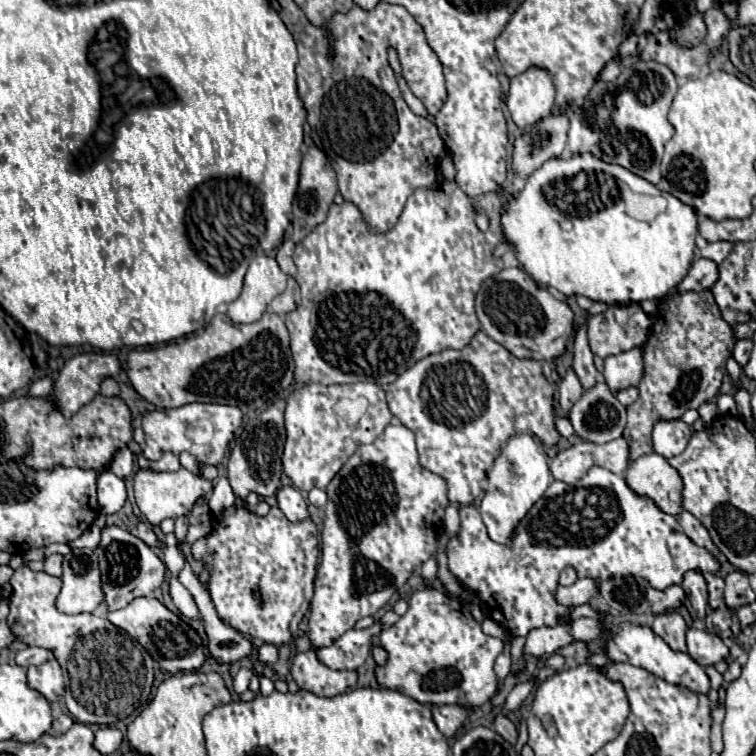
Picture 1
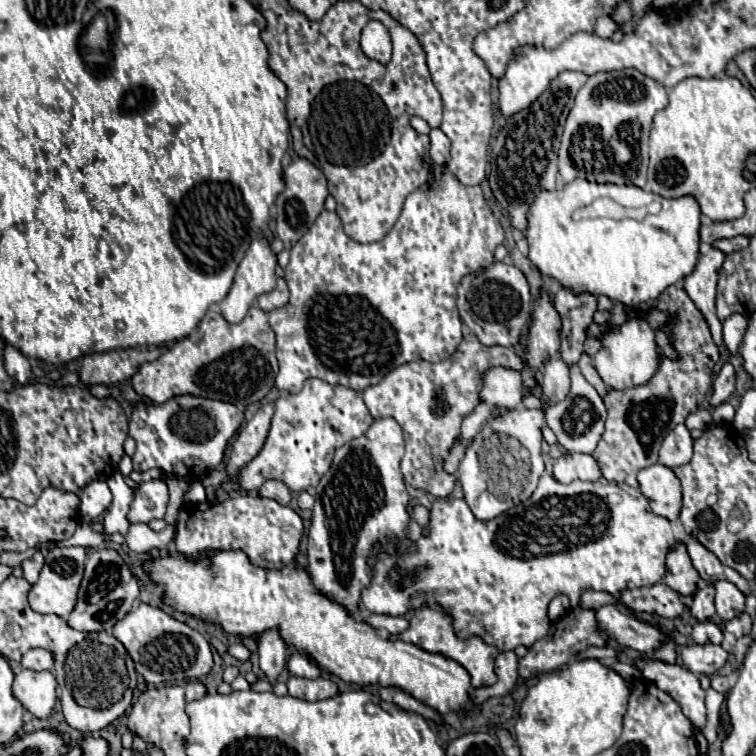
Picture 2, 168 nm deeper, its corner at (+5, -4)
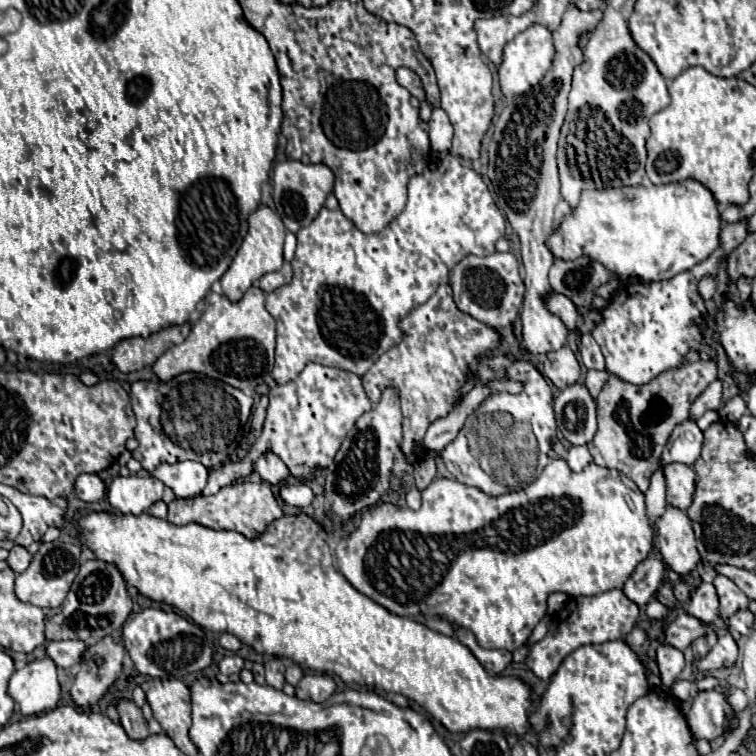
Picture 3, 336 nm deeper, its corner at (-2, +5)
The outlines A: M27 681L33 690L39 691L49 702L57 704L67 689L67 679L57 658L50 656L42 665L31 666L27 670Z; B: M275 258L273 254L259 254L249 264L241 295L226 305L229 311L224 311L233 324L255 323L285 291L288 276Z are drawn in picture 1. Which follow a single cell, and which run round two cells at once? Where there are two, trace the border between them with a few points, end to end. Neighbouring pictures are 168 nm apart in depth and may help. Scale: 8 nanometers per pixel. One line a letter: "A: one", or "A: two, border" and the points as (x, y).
A: one
B: one

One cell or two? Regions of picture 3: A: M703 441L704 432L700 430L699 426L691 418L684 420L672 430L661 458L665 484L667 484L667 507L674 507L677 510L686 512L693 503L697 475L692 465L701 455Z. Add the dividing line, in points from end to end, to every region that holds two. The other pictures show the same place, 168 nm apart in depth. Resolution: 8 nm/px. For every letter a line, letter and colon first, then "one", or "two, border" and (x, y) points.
A: two, border (661, 464), (677, 461), (691, 466)

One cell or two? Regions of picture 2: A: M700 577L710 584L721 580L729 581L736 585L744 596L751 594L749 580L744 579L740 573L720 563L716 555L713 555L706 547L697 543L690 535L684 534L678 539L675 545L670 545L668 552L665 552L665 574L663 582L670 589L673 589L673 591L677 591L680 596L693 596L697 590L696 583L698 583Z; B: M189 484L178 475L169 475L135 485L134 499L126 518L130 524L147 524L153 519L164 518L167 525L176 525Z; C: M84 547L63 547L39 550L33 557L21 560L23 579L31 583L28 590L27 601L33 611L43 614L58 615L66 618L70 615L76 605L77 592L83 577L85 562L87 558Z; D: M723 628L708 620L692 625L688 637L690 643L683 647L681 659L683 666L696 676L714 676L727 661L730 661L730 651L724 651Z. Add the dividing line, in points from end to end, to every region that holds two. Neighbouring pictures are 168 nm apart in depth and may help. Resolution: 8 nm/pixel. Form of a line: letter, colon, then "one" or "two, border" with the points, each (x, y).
A: two, border (681, 538), (686, 544), (689, 559), (700, 576)
B: two, border (163, 479), (168, 490), (168, 502), (163, 517)
C: two, border (43, 551), (43, 565), (40, 568), (37, 579), (31, 584)
D: two, border (690, 642), (697, 644), (712, 642), (722, 645)

